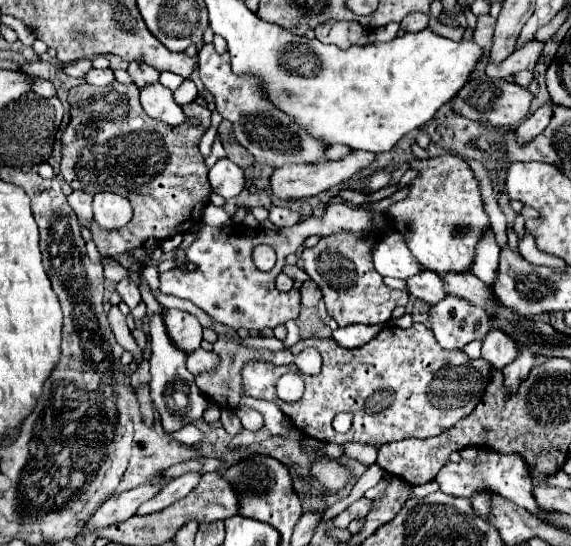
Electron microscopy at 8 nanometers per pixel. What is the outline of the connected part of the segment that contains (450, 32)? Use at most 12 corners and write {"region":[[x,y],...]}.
{"region":[[430,16],[430,28],[444,38],[460,42],[464,28],[444,26],[438,18]]}

